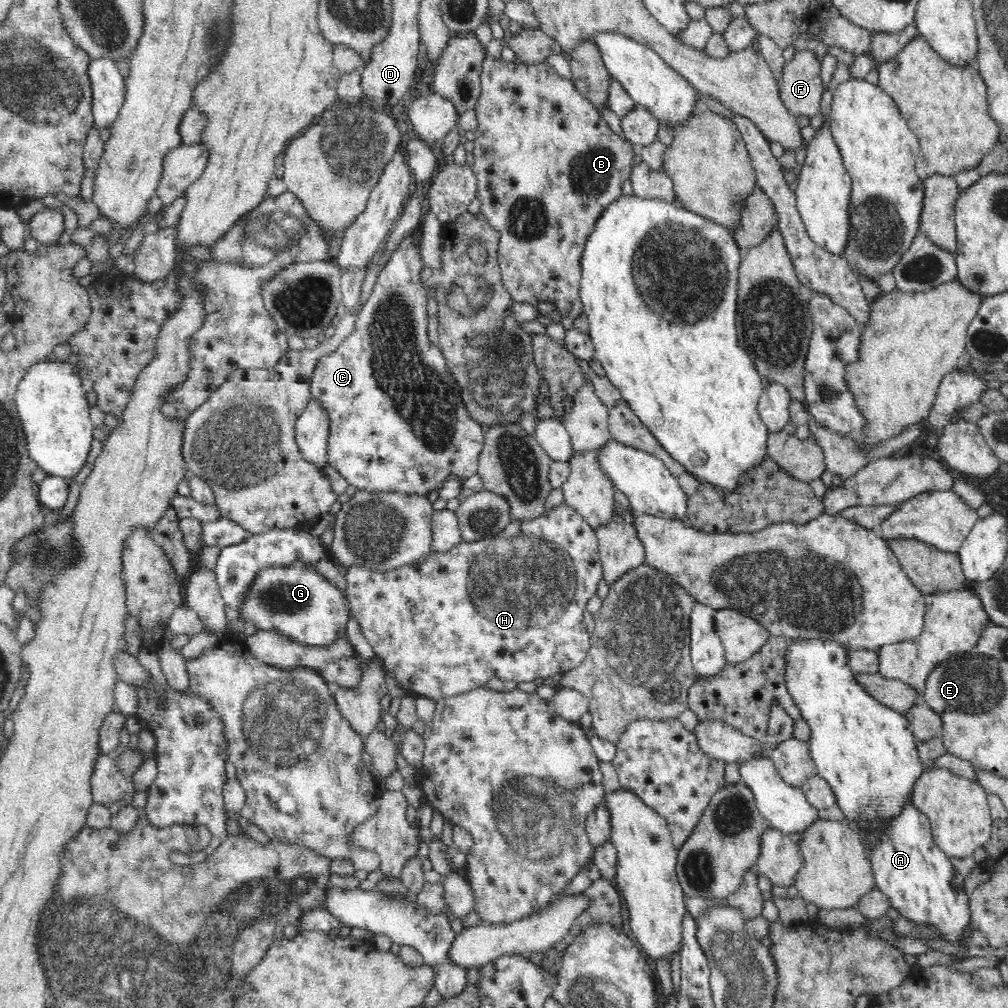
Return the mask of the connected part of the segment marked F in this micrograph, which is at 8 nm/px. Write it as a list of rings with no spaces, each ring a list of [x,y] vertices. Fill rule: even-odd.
[[[795,52],[784,59],[777,83],[777,98],[794,118],[814,117],[820,109],[824,85],[814,52]]]

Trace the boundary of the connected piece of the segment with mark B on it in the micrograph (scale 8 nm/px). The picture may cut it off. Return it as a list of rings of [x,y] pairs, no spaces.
[[[486,55],[481,68],[480,75],[481,91],[475,104],[478,120],[477,131],[474,140],[474,164],[472,168],[476,171],[479,179],[478,198],[482,200],[482,212],[490,219],[490,223],[499,234],[498,262],[501,270],[501,278],[504,285],[508,287],[510,296],[515,301],[528,301],[532,303],[550,300],[564,316],[572,319],[582,313],[581,296],[579,284],[582,276],[582,254],[584,252],[588,237],[592,234],[602,216],[604,210],[615,200],[622,196],[624,182],[628,182],[632,162],[634,162],[635,147],[628,139],[616,134],[602,116],[594,103],[590,102],[573,83],[573,79],[563,78],[558,75],[552,67],[544,61],[520,62],[519,60],[506,62],[503,59],[493,58]]]

